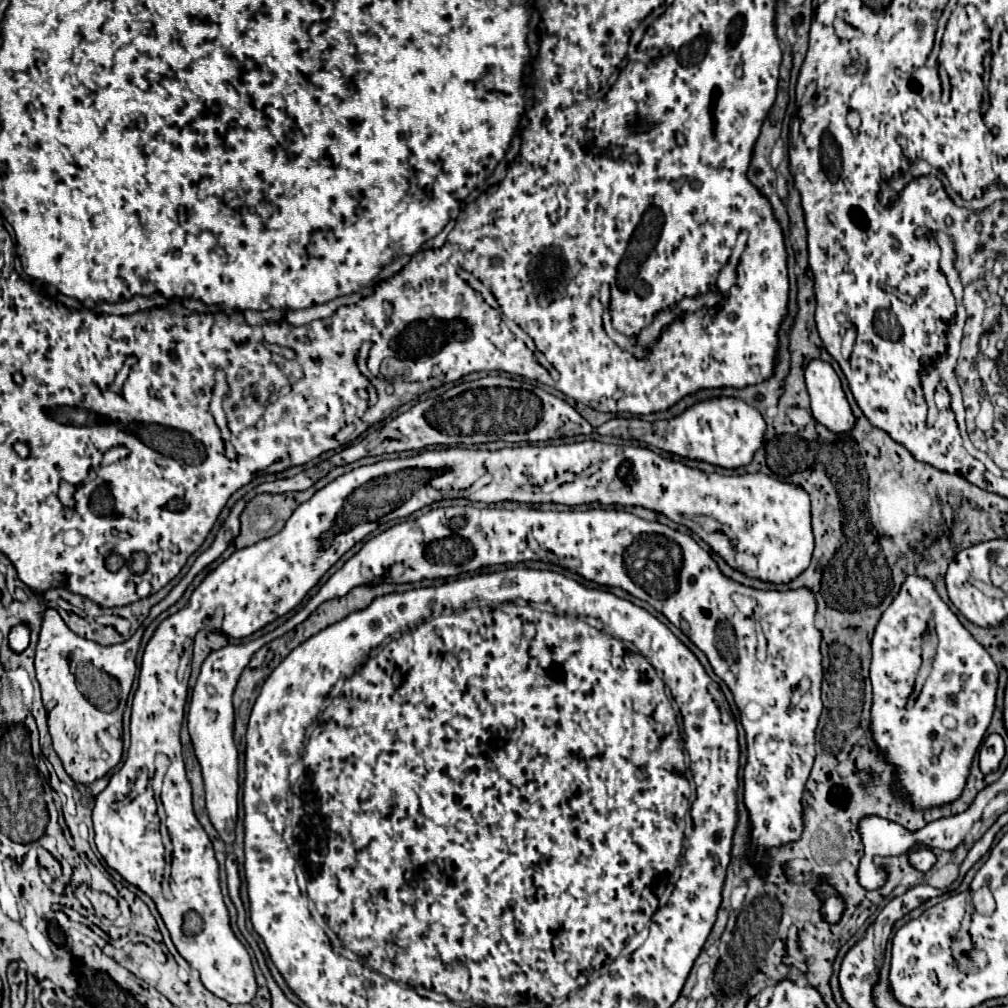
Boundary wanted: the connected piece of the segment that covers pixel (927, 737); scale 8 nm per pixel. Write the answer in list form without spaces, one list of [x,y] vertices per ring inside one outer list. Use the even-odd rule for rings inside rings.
[[[915,575],[907,577],[899,595],[883,613],[874,631],[871,650],[871,733],[887,761],[899,767],[895,781],[915,809],[929,809],[959,799],[967,783],[973,753],[981,745],[995,709],[999,677],[995,661],[941,601],[931,581]],[[931,619],[935,619],[935,633],[939,637],[933,671],[915,707],[907,709],[907,699],[913,693],[915,675],[921,665],[923,633]],[[943,715],[953,715],[957,721],[947,729],[941,723]]]

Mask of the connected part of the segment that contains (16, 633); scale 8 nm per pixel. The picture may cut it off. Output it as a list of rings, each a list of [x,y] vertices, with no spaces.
[[[25,625],[13,627],[13,631],[9,635],[9,645],[13,651],[23,651],[29,645],[29,629]]]

